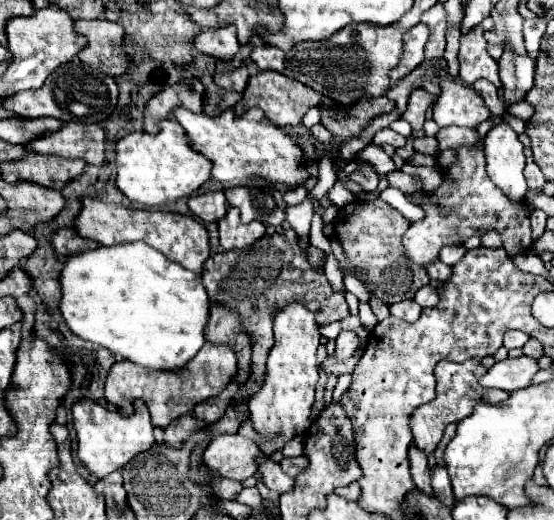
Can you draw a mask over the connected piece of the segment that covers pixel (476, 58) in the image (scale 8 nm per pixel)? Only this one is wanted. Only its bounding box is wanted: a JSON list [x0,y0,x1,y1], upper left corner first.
[458,25,500,87]

